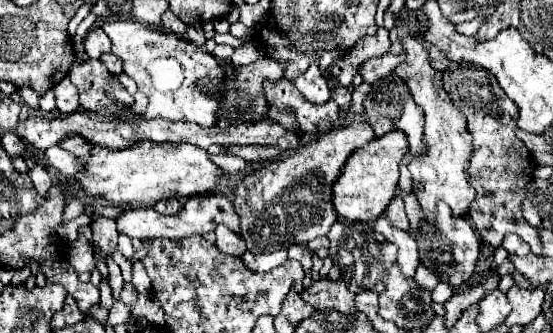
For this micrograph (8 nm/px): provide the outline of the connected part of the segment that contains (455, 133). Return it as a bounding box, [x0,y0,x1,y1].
[393,17,475,215]

